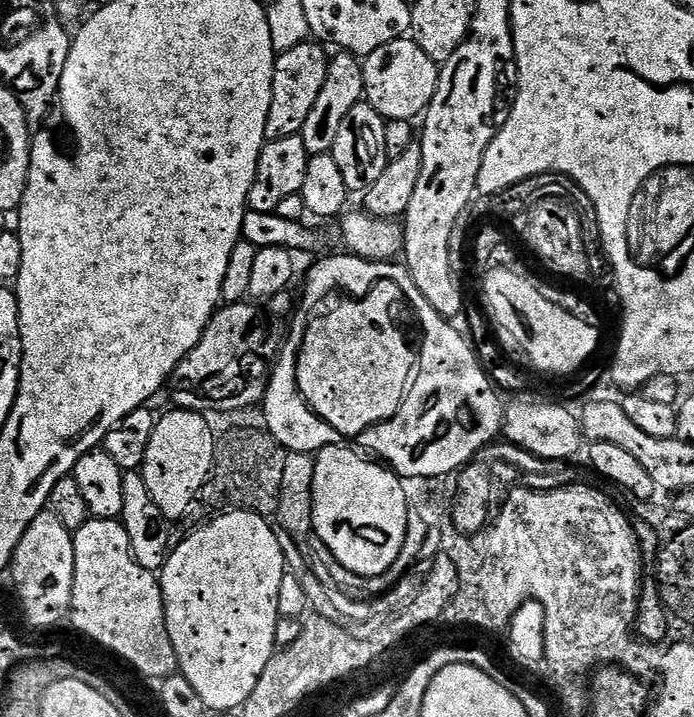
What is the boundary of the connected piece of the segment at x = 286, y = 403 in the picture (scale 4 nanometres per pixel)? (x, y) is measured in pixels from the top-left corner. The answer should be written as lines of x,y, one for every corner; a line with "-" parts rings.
285,346
280,349
279,356
271,365
268,374
268,386
264,390
262,409
264,408
263,427
274,437
283,448
289,452
306,452
315,454
331,444
341,443
342,437
338,430
319,416
318,413
304,400
300,393
298,378
296,377
296,365
294,352
291,347

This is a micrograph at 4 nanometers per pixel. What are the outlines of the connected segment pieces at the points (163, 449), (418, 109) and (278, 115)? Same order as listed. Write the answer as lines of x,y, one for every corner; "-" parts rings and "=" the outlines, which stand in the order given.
171,410
165,416
161,415
156,421
156,429
150,438
150,446
146,446
146,458
144,459
143,473
146,482
146,490
150,490
150,498
158,502
158,510
166,514
168,519
176,522
179,516
188,512
188,507
203,493
204,484
208,481
208,475
212,473
212,464
216,461
216,446
218,436
212,433
208,425
207,415
196,410
=
401,38
374,50
363,61
364,66
364,95
367,103
371,104
385,121
410,120
415,121
417,117
428,111
428,103
434,98
436,87
440,81
440,68
436,61
429,58
426,50
422,50
411,38
=
305,42
286,50
276,57
274,78
272,79
272,101
270,114
266,118
266,137
268,140
298,136
302,126
306,126
306,117
314,110
322,86
326,86
329,53
324,53
325,45
320,42

